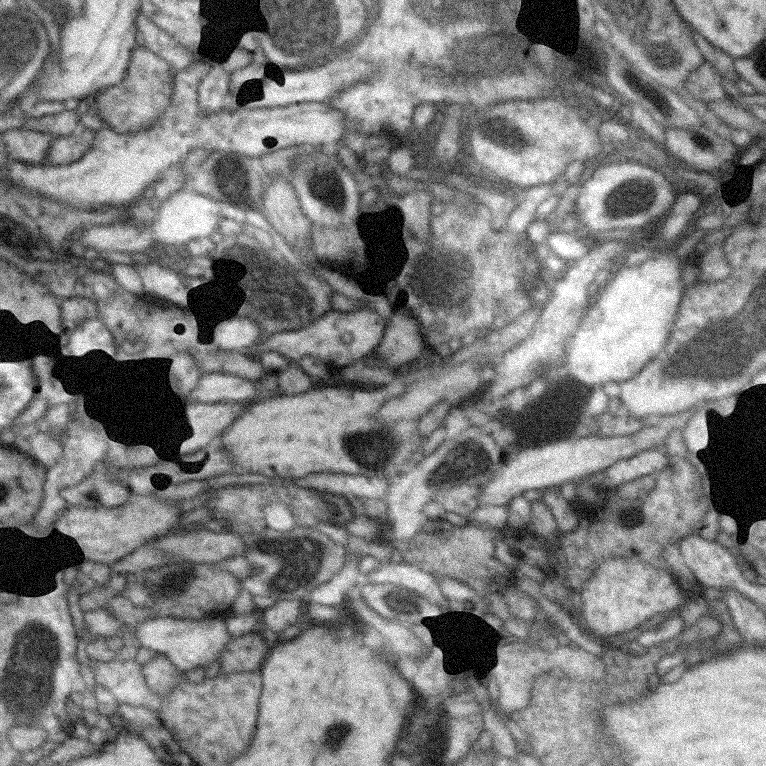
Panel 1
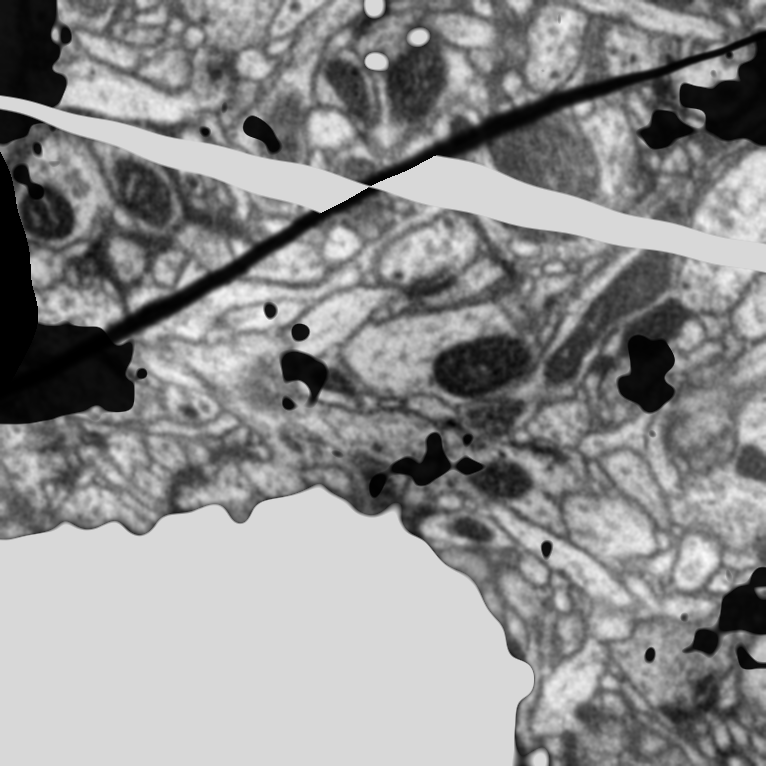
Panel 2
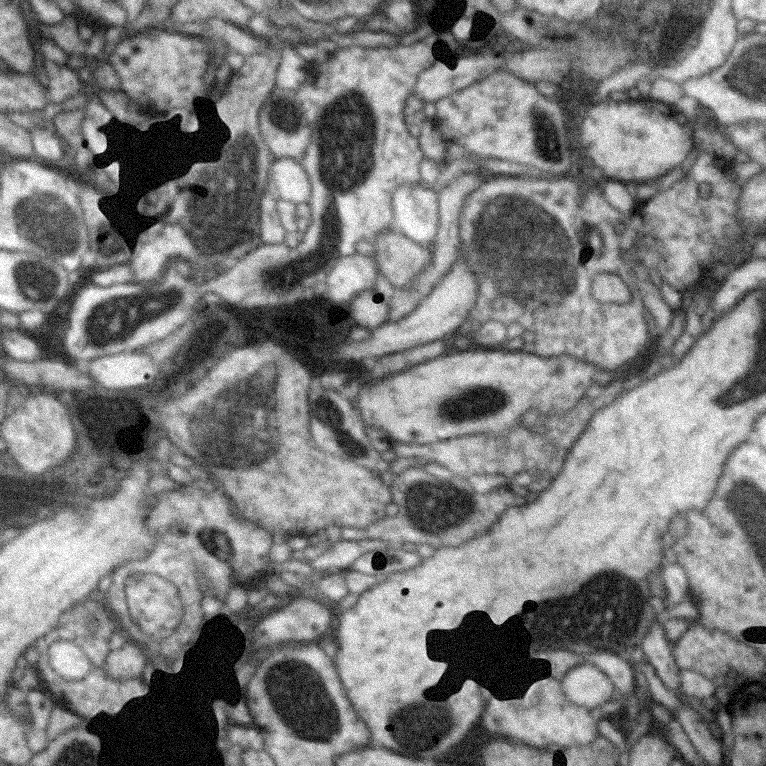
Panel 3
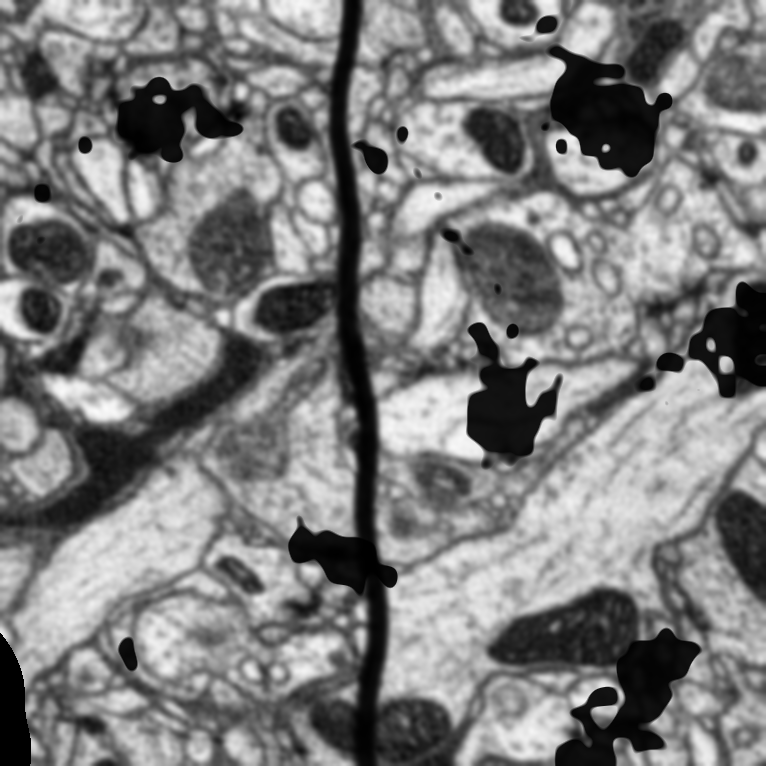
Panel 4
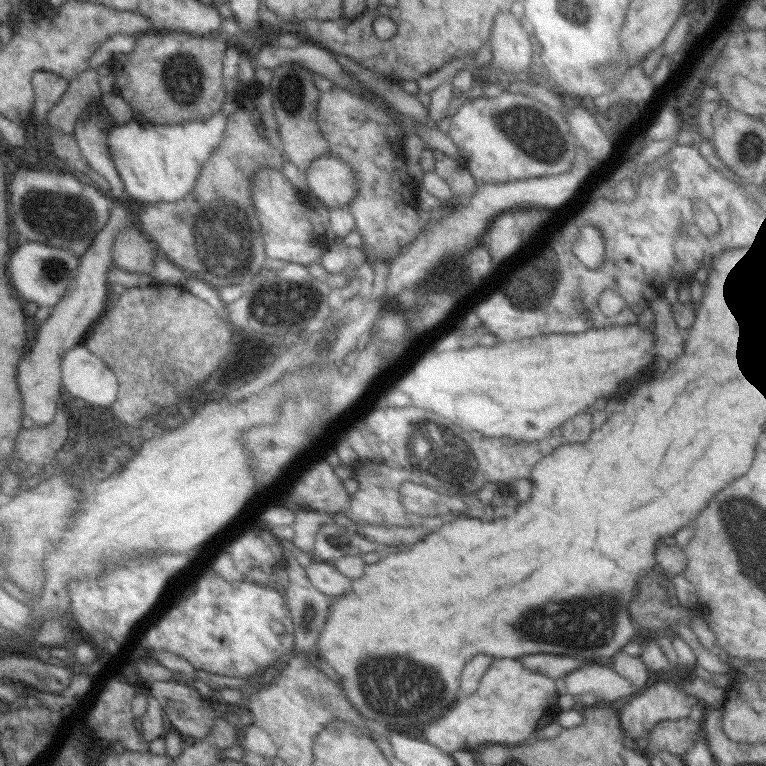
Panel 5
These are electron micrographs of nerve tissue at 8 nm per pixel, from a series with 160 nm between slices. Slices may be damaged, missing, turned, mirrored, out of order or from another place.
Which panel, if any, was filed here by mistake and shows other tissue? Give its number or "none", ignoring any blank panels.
none

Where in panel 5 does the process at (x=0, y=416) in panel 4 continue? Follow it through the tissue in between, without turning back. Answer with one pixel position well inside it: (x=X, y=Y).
(x=40, y=374)

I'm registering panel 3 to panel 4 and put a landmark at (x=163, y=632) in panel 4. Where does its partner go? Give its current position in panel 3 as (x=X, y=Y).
(x=146, y=604)

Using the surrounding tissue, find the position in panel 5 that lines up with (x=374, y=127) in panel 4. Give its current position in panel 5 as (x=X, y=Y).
(x=425, y=119)

